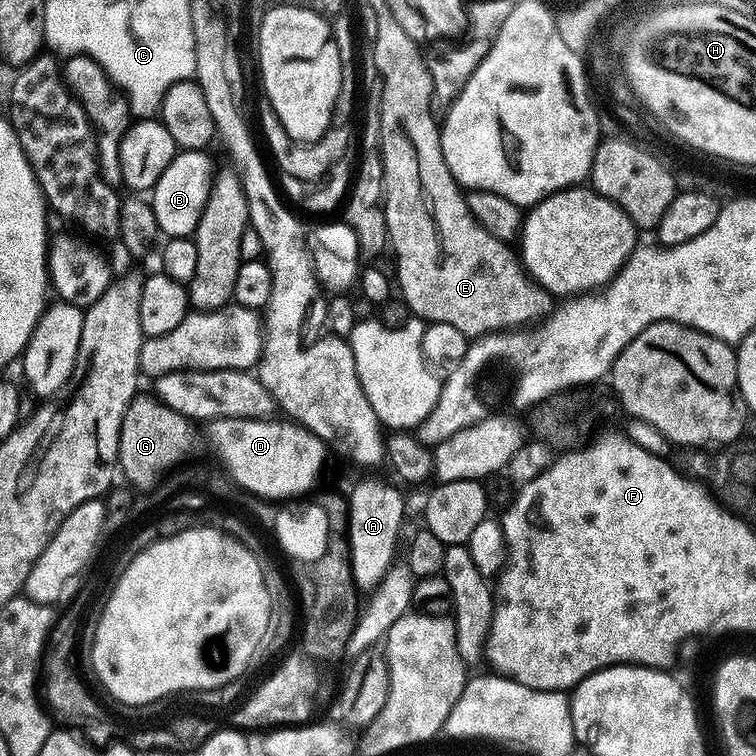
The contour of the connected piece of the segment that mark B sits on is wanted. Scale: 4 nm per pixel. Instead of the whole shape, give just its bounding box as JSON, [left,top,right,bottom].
[150,151,214,237]

